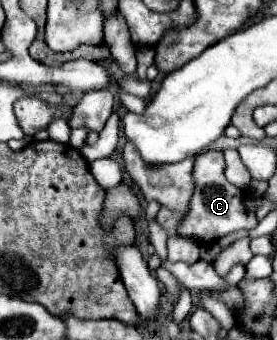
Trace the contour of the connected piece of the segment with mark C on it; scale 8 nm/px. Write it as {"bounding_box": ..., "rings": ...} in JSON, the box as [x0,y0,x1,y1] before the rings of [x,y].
{"bounding_box":[177,151,259,245],"rings":[[[209,151],[195,159],[195,189],[189,201],[189,211],[183,217],[177,235],[191,237],[195,241],[201,241],[203,245],[211,245],[217,239],[235,233],[235,231],[249,231],[259,221],[255,217],[255,211],[245,207],[247,191],[235,187],[225,179],[225,159],[221,151]]]}

